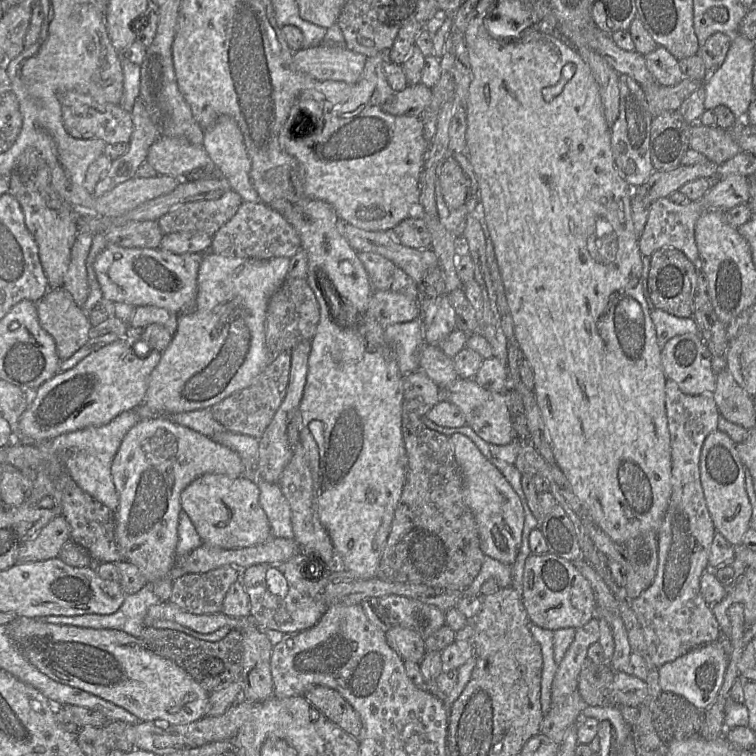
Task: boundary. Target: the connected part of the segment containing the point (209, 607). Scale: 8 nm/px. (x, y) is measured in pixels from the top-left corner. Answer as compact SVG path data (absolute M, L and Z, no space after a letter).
M235 567L182 575L172 582L169 602L195 615L220 613L230 586L238 579Z

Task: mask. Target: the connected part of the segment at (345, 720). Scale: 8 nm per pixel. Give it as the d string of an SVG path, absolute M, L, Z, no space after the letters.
M314 686L303 695L330 721L337 724L354 739L361 740L362 721L356 710L335 690Z

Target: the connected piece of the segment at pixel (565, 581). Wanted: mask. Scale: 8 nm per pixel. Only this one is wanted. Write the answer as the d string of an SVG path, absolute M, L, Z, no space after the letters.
M530 554L525 562L522 600L530 621L546 630L581 628L596 616L596 601L588 580L574 563L556 555Z

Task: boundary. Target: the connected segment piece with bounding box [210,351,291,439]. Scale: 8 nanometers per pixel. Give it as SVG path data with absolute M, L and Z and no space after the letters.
M282 351L274 355L271 362L248 387L233 393L210 408L213 417L221 423L226 430L259 439L286 394L290 376L290 365L291 355L289 351Z

